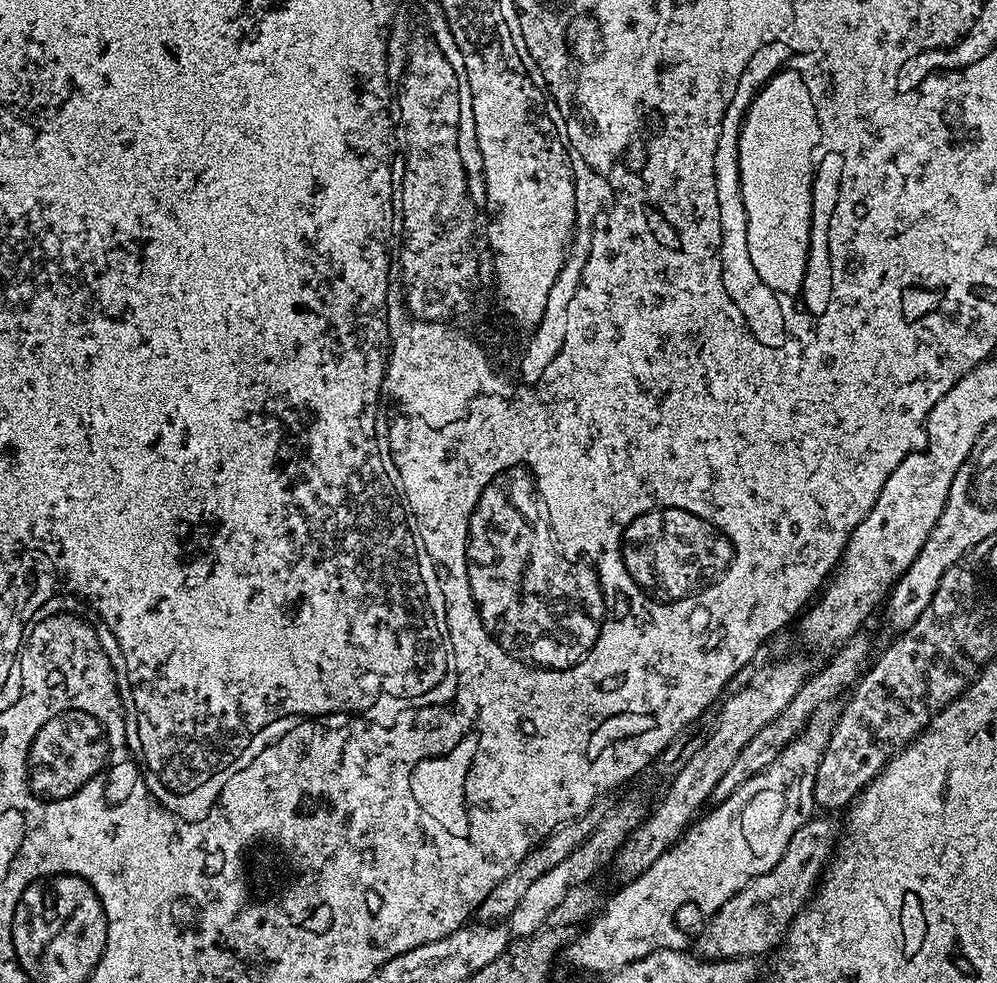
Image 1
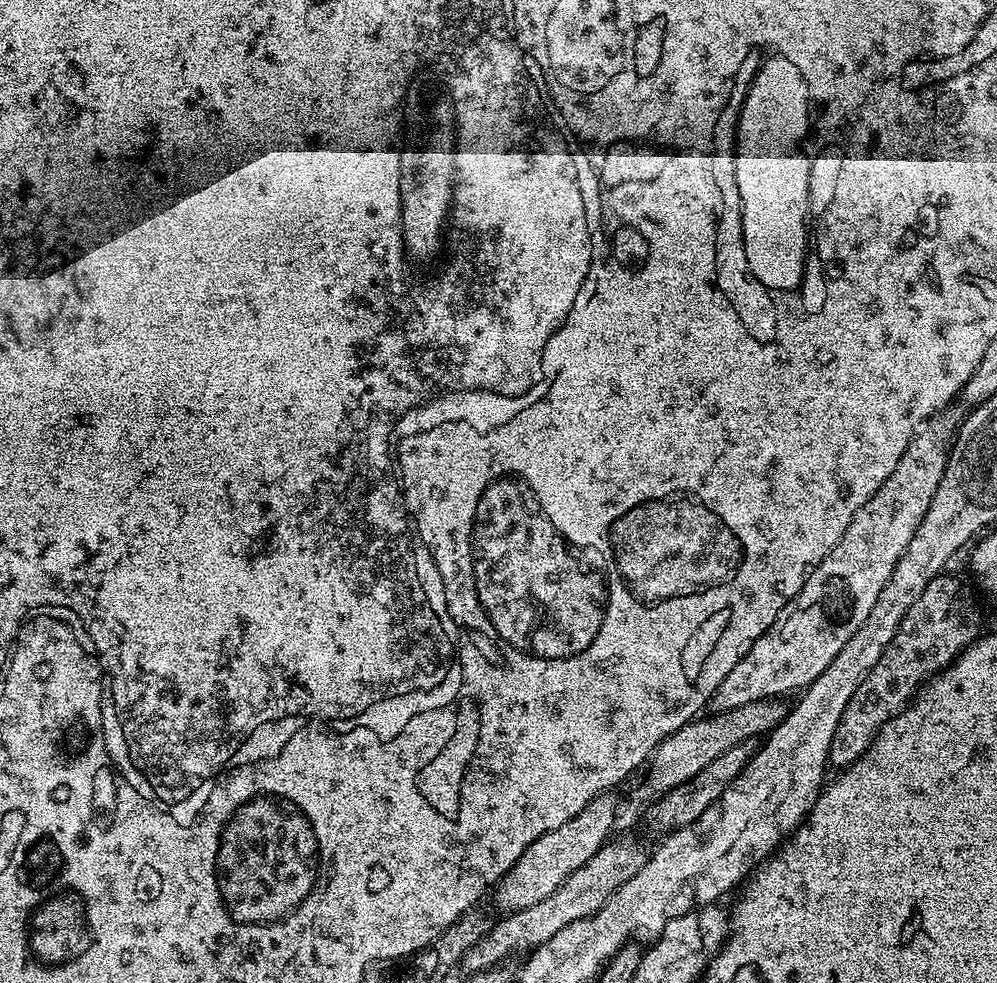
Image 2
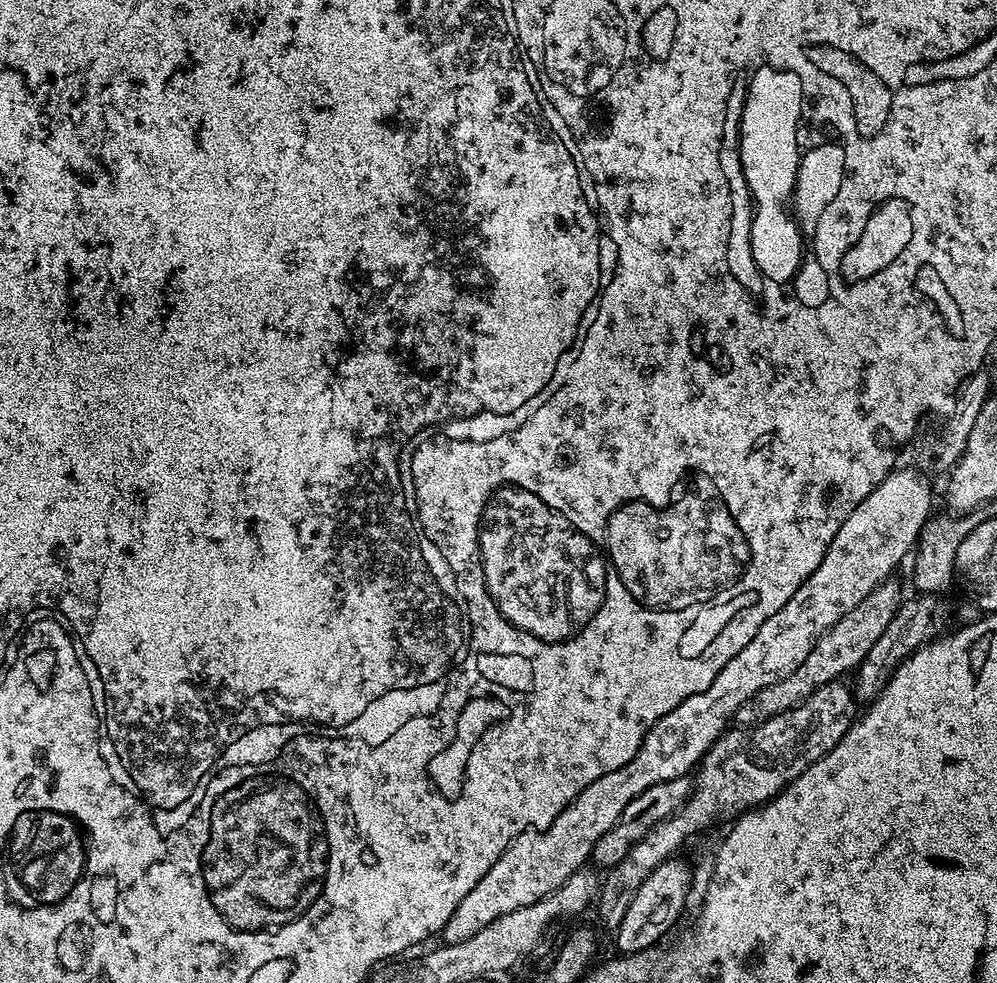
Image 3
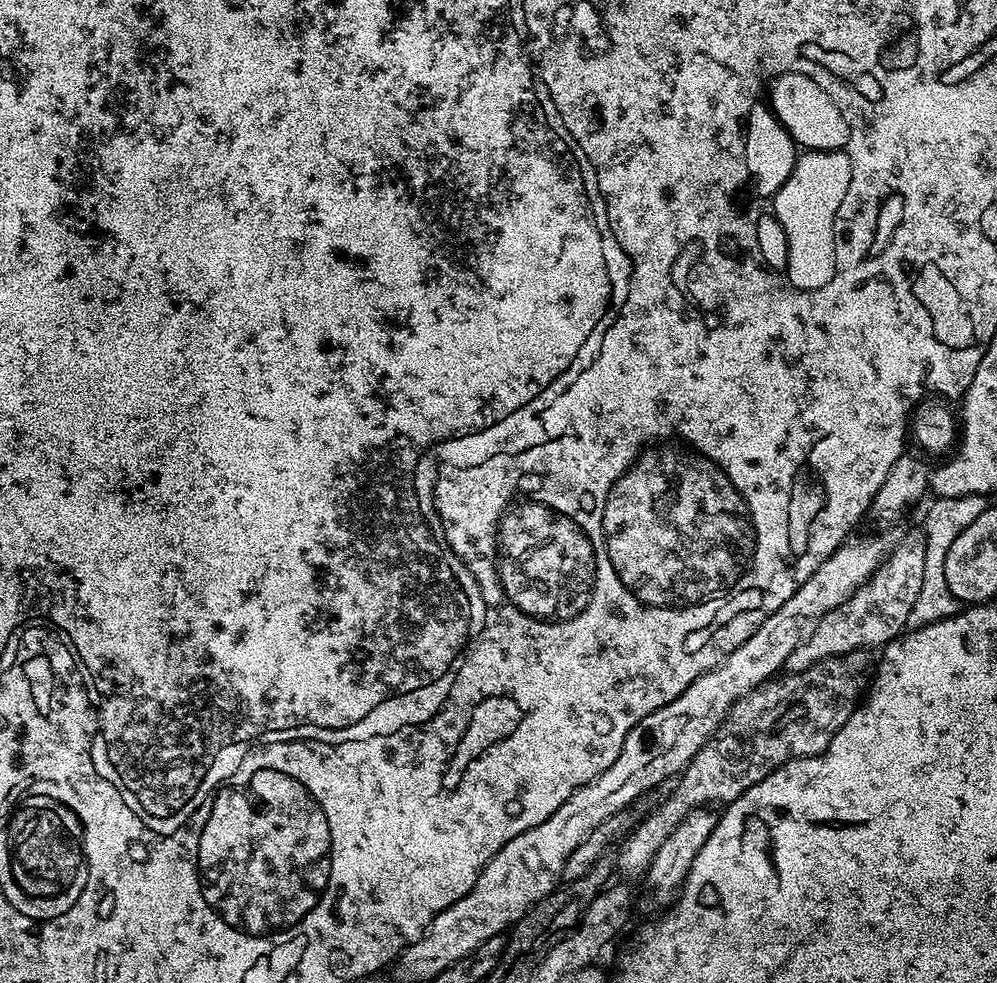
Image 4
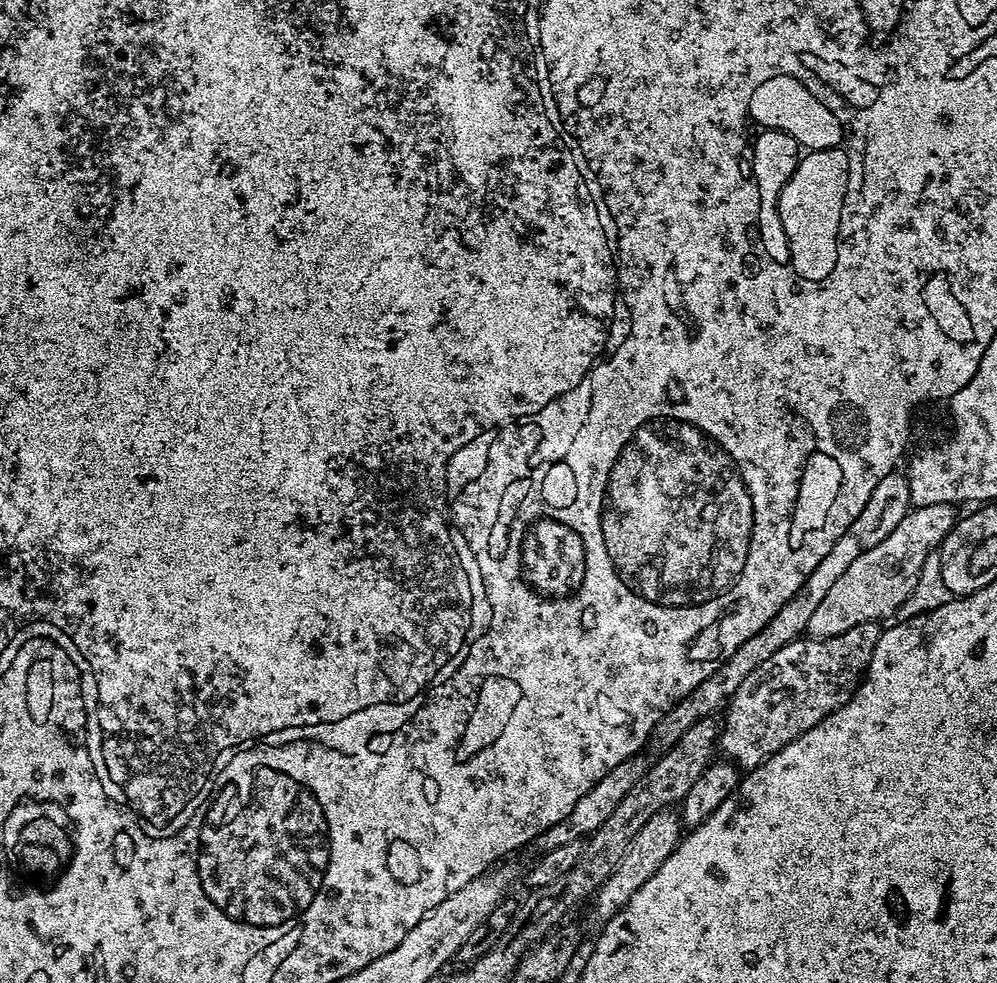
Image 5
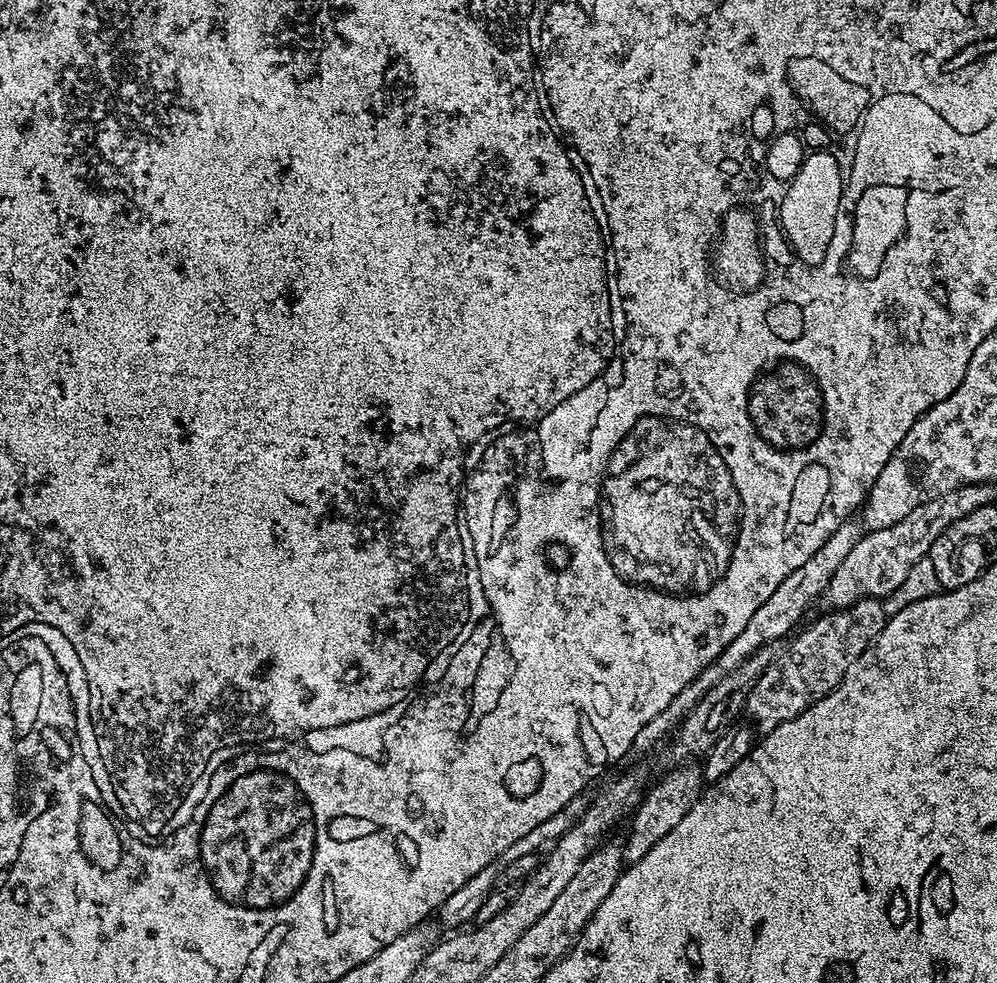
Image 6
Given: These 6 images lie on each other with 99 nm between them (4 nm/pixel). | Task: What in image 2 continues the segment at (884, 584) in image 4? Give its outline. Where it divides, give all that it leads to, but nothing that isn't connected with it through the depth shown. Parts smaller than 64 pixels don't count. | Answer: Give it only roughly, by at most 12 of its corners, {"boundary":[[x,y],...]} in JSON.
{"boundary":[[780,698],[705,715],[648,757],[644,781],[616,813],[630,827],[652,801],[714,758],[773,732]]}

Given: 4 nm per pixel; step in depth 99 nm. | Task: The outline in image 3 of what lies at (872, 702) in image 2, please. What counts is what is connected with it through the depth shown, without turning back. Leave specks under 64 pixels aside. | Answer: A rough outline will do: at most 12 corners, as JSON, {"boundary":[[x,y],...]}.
{"boundary":[[939,595],[905,599],[855,673],[871,702],[892,671],[949,627]]}

